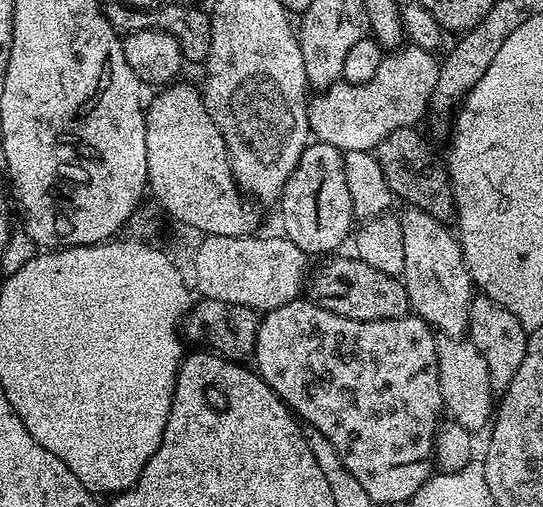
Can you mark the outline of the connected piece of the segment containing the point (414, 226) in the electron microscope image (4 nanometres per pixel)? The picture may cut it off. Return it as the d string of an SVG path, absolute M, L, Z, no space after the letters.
M409 206L403 209L400 219L404 230L404 270L400 279L408 290L413 315L447 336L462 336L470 327L470 301L476 295L462 257L462 245L457 235L432 214Z

